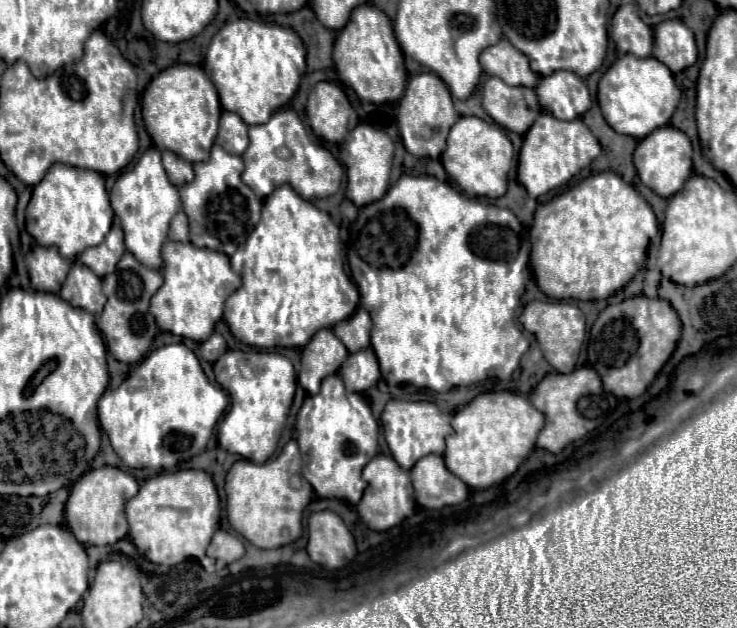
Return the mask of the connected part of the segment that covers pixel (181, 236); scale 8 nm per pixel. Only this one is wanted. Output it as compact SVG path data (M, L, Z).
M185 212L175 214L175 218L171 220L171 228L169 228L169 240L189 242L189 226L187 226L187 216L185 216Z

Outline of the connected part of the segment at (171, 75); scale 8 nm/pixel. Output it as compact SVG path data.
M177 64L155 76L142 94L142 115L153 144L195 164L207 160L222 114L217 90L209 76L193 64Z

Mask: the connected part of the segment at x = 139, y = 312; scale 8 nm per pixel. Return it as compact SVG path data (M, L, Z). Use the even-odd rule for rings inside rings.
M127 252L119 260L117 270L103 278L103 294L107 296L107 304L97 320L97 326L103 332L107 348L115 360L125 364L137 364L153 344L153 338L157 336L159 328L153 314L149 312L149 300L159 290L161 284L163 276L159 270L143 266L133 254Z

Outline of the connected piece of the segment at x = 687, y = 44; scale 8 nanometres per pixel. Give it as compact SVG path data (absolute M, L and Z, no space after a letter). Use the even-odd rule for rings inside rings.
M665 20L653 28L653 56L673 74L689 68L697 60L693 32L681 20Z

